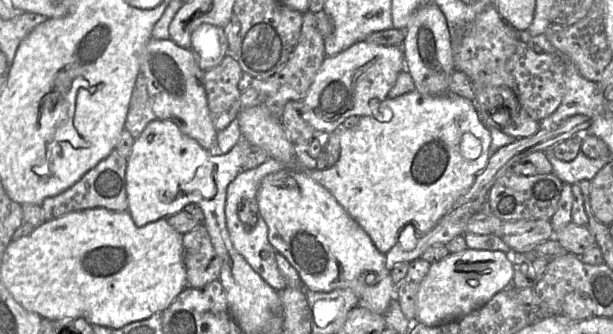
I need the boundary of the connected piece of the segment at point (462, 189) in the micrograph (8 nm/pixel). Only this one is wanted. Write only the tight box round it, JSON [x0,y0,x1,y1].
[237,90,492,254]

